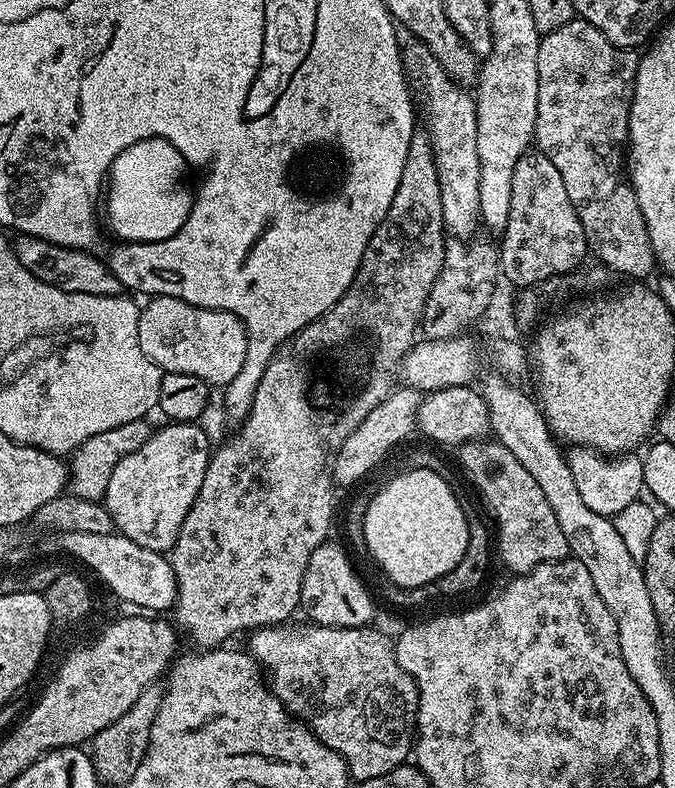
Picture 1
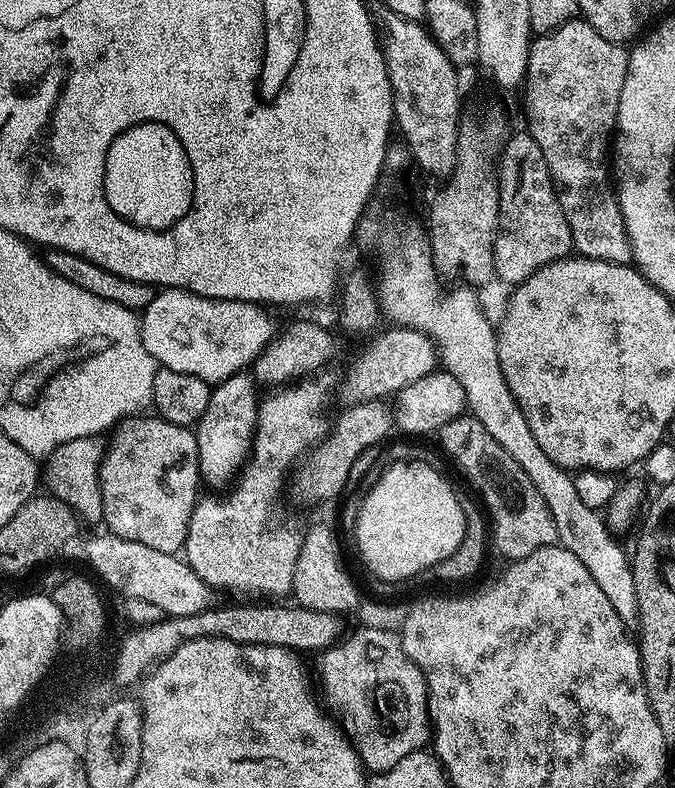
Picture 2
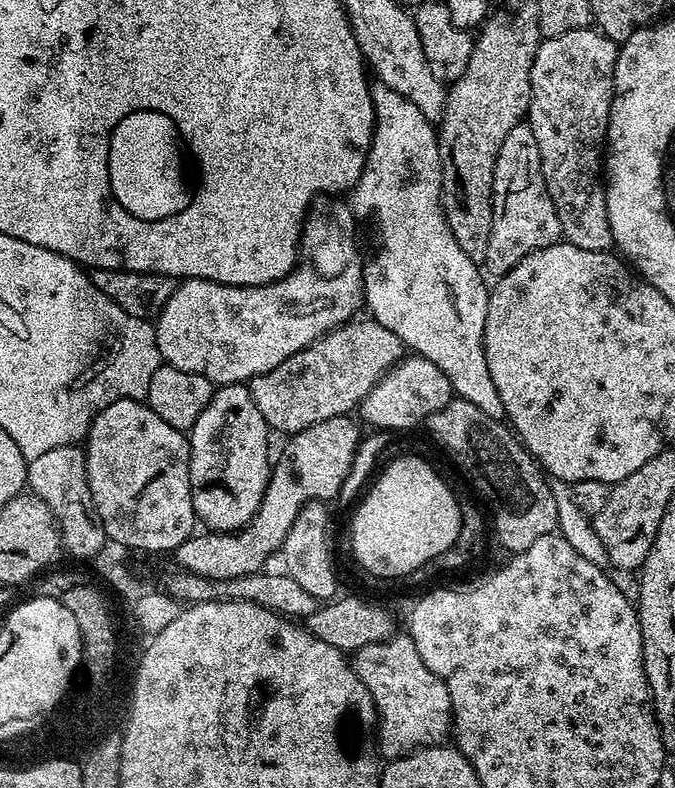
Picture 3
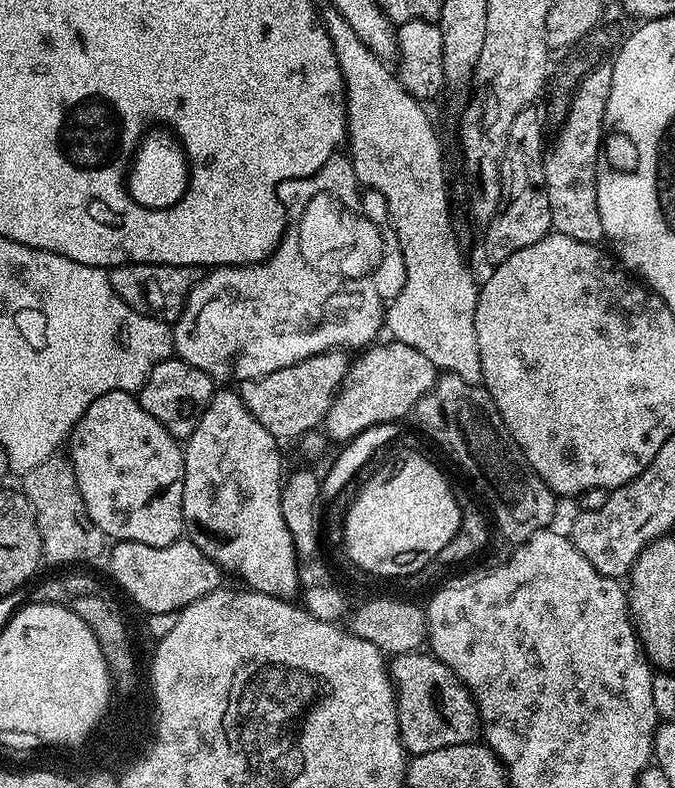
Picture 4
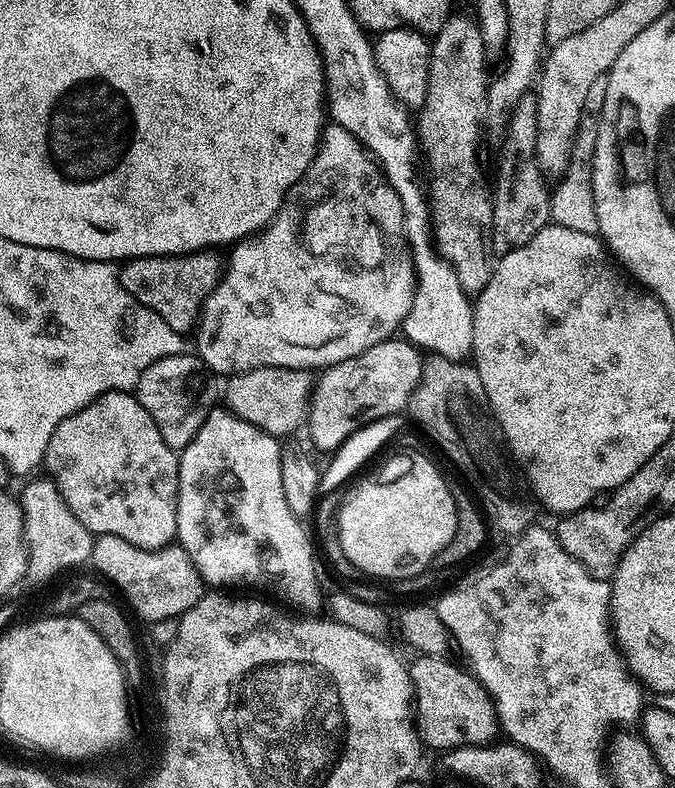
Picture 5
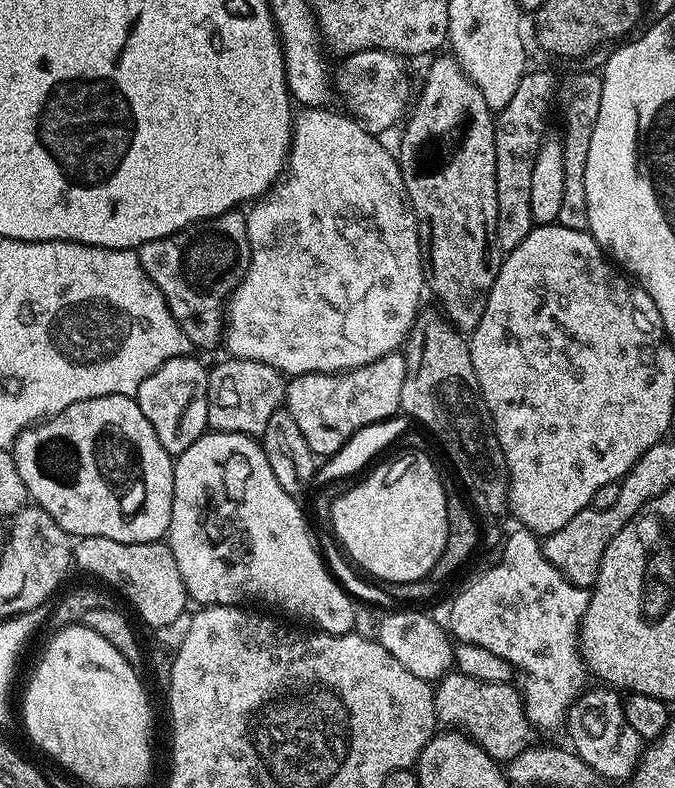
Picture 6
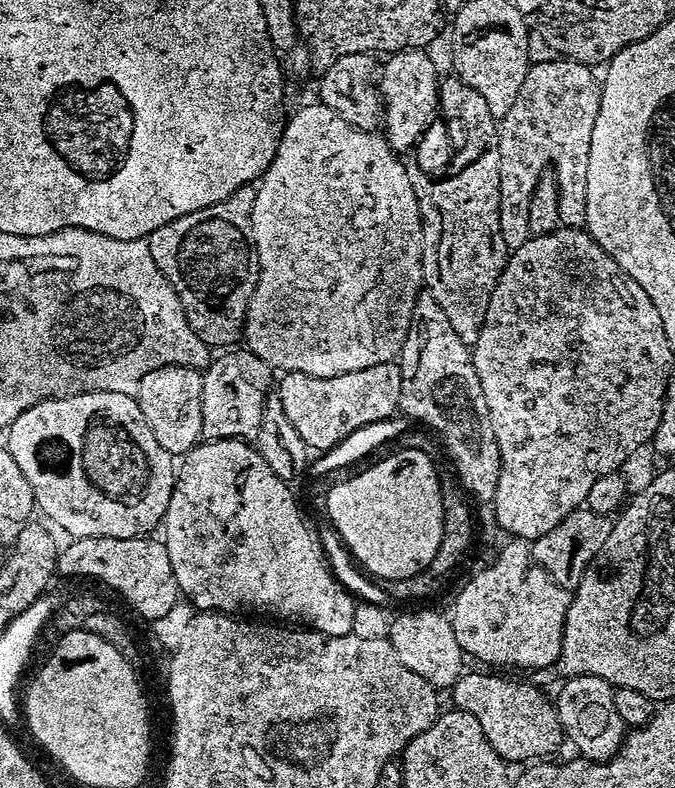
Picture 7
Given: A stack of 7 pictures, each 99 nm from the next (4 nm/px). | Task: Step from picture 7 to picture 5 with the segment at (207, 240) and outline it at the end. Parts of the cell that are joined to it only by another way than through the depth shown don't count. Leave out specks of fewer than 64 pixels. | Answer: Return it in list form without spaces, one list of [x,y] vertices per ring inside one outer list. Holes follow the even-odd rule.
[[[201,250],[184,256],[139,256],[119,269],[120,281],[135,300],[155,310],[170,330],[188,334],[197,327],[205,300],[224,274],[225,257],[216,252],[219,251]]]

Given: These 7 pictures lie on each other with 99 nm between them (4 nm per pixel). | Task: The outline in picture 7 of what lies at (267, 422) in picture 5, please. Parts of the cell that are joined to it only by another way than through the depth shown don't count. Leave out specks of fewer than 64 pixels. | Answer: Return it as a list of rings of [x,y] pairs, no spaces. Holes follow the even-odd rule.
[[[228,350],[211,361],[202,375],[202,428],[201,437],[210,440],[255,441],[258,426],[262,426],[262,410],[274,384],[274,369],[253,352]]]

